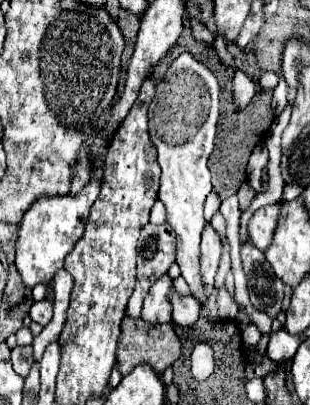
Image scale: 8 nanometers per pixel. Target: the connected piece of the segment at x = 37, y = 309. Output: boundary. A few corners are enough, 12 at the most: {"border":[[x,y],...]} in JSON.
{"border":[[34,302],[28,316],[40,326],[52,320],[52,302]]}

